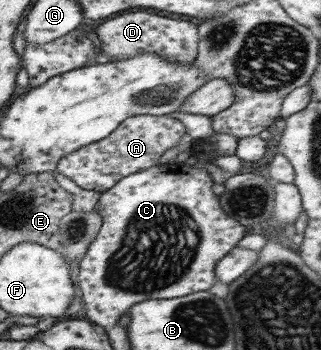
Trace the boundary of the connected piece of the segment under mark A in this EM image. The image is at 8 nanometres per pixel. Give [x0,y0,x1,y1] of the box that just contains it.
[56,114,184,194]

